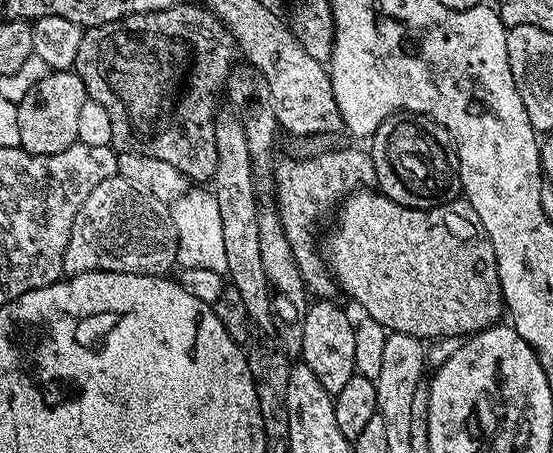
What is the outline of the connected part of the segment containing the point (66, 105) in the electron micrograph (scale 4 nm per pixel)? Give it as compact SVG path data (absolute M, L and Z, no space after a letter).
M74 70L51 71L43 80L37 81L18 103L19 146L30 155L52 155L72 147L77 142L81 105L85 105L87 98L85 85Z

